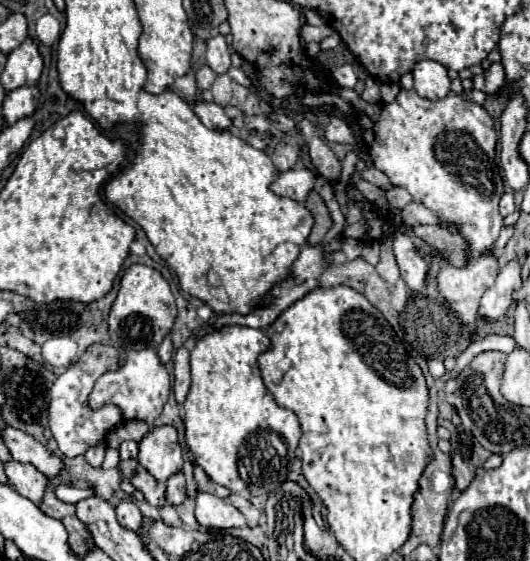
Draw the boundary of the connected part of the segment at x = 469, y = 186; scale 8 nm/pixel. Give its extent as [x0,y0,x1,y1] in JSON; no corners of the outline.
[334,87,504,337]

